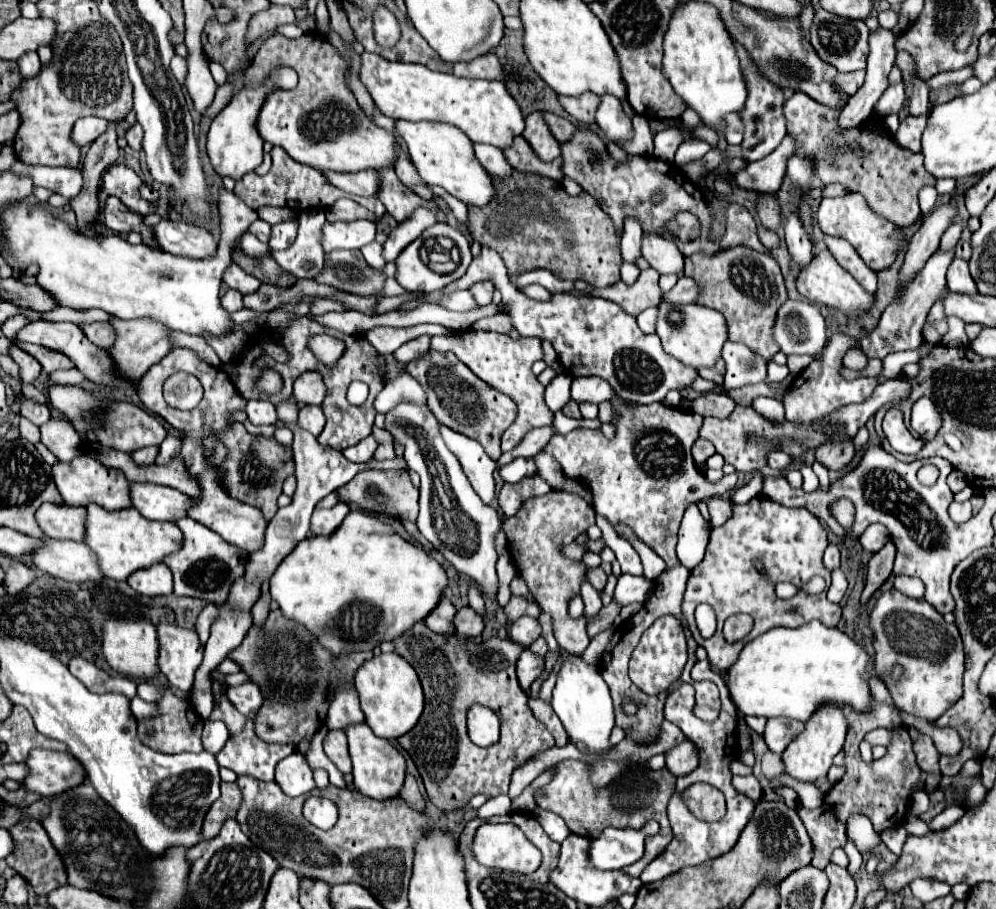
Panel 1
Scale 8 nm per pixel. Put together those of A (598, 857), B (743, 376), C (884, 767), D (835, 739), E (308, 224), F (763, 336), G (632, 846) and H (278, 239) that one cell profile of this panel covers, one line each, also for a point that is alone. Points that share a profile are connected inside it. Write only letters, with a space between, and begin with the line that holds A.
A G
B
C
D
E
F
H

